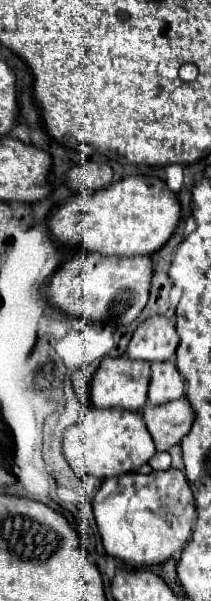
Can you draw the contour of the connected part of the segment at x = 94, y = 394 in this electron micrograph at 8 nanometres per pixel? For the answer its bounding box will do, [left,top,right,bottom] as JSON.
[91,356,149,410]

